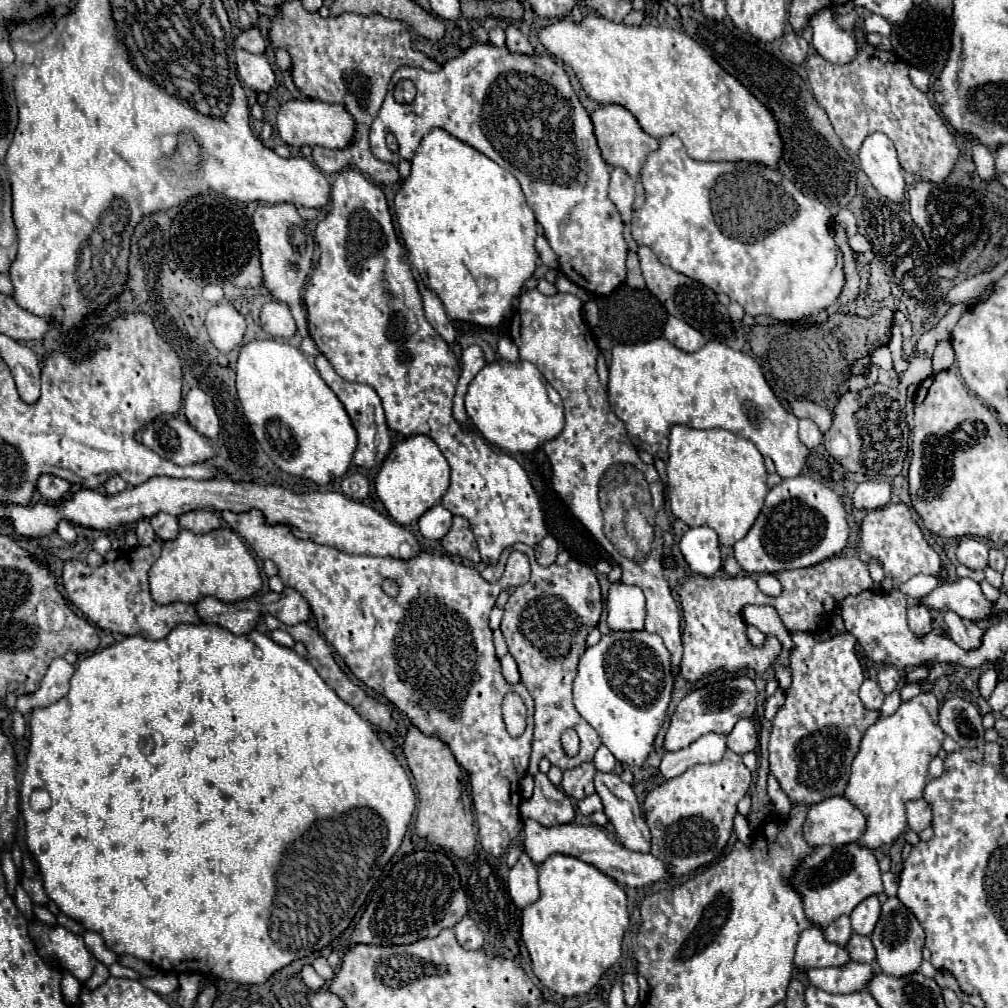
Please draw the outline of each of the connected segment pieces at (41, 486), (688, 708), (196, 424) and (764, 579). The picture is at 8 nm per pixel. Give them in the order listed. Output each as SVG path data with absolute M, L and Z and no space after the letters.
M42 474L36 482L36 488L50 502L62 500L70 492L70 484L64 478L58 478L58 476L52 476L52 474Z
M734 676L734 678L718 680L714 684L696 688L692 692L688 692L676 706L676 710L670 718L670 728L664 738L664 748L682 750L708 732L728 734L740 718L752 718L754 710L756 710L756 688L748 676Z
M192 388L192 390L186 394L184 414L186 414L190 426L192 426L196 432L200 432L204 438L214 440L214 438L218 436L220 420L218 420L218 416L216 416L212 398L210 398L204 390Z
M772 574L760 576L760 578L758 578L758 586L760 586L760 590L762 590L764 594L768 594L768 596L780 596L780 592L782 592L782 584L780 584Z

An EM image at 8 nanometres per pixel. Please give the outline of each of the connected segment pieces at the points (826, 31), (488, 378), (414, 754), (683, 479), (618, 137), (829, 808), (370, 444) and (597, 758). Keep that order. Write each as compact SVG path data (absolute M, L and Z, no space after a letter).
M822 8L812 20L812 46L816 48L816 52L826 58L832 64L848 64L850 60L856 58L858 46L854 40L854 34L848 30L842 30L830 8Z
M498 358L494 364L486 364L468 386L466 412L490 444L510 454L534 452L548 440L554 440L564 428L560 394L546 384L540 370L526 360L504 362Z
M410 726L410 734L406 734L404 738L404 754L414 774L420 800L416 816L418 836L454 852L458 858L468 858L476 846L474 816L472 810L464 810L464 774L452 750L438 736L426 736L416 726Z
M672 426L668 460L668 496L672 514L684 520L688 526L710 526L718 534L724 548L732 548L756 522L768 494L766 476L768 472L764 468L764 458L750 440L724 428L696 430L690 426Z
M618 104L600 106L600 108L596 108L590 114L590 118L592 118L592 124L594 124L594 134L596 134L596 140L598 140L598 148L602 152L602 158L610 166L622 168L632 178L638 178L640 176L640 170L644 166L646 156L658 148L658 140L652 138L650 134L646 134L640 128L636 116L632 116L632 112L628 112L624 106L618 106Z
M832 796L810 808L804 838L812 846L844 846L858 842L864 828L864 814L846 796Z
M318 354L318 356L316 356L316 370L318 370L320 376L324 378L324 382L332 388L332 392L340 398L340 402L344 404L344 408L346 408L346 412L348 412L348 416L350 416L350 420L352 420L352 426L354 426L356 432L358 432L358 448L356 448L356 452L354 452L354 464L364 466L364 468L376 466L376 464L388 454L388 450L390 450L388 438L386 438L386 442L380 442L380 440L382 440L380 436L386 436L384 432L388 432L388 428L386 428L386 426L384 426L384 428L378 426L378 422L382 420L384 414L380 412L382 402L380 402L376 390L374 390L372 386L358 384L358 382L348 382L348 380L344 380L344 378L340 378L340 376L334 372L332 364L328 362L328 358L326 358L324 354Z
M600 746L598 750L596 750L596 754L594 754L594 760L592 760L594 764L596 764L596 768L600 770L600 772L612 772L614 770L614 756L612 756L612 752L606 748L606 746Z

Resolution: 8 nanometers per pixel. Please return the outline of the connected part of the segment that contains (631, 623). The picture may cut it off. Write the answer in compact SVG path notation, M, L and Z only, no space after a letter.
M614 582L608 588L606 598L608 626L610 630L642 630L646 608L644 592L638 586Z

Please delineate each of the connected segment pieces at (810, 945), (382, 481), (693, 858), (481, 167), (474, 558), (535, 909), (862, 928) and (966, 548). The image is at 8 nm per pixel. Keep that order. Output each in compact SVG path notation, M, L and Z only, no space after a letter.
M808 928L800 934L794 966L800 972L808 972L808 968L826 968L826 966L842 966L850 960L844 946L830 944L824 940L818 928Z
M428 436L406 438L396 444L382 462L376 476L376 494L384 504L386 512L400 526L414 524L426 510L436 506L450 486L450 466L442 456L436 442Z
M726 750L724 758L720 762L696 764L696 766L688 768L682 776L676 776L672 780L656 786L644 800L644 806L650 806L646 810L646 824L652 832L652 844L650 844L652 856L660 858L674 878L686 876L686 874L710 864L712 860L716 860L724 852L724 846L732 834L732 820L736 814L736 804L750 790L750 784L752 784L752 772L744 766L742 756L732 750Z
M436 128L422 138L412 158L412 172L394 198L394 212L412 266L420 272L422 282L442 300L450 320L494 328L515 313L514 301L520 297L524 282L532 278L538 254L534 250L536 220L512 172L446 130Z
M454 516L450 532L442 538L442 548L448 554L462 556L462 558L466 558L470 562L480 562L480 554L478 554L478 546L476 546L476 540L474 540L474 532L472 532L468 520L464 520L462 516Z
M552 854L542 866L540 874L540 898L522 910L522 940L532 958L532 970L538 980L562 996L580 996L588 994L602 974L612 968L622 956L622 938L628 926L628 900L626 892L614 884L606 874L596 870L592 864L586 864L574 856Z
M870 896L866 900L862 900L850 914L850 922L852 922L852 930L856 934L868 936L872 934L876 922L880 916L880 902L876 896Z
M964 538L956 550L956 556L958 556L958 562L972 568L972 570L978 570L978 568L986 568L988 566L988 550L990 546L980 540L980 538Z

